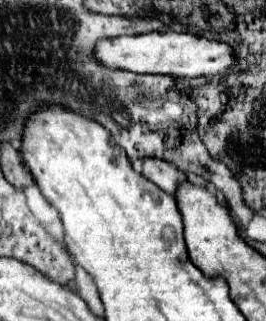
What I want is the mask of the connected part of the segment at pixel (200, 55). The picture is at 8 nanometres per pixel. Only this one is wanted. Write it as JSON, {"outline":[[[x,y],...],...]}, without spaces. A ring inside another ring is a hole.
{"outline":[[[156,31],[132,37],[114,37],[100,39],[94,49],[96,61],[108,69],[124,69],[132,73],[158,73],[170,77],[200,77],[200,75],[216,75],[226,71],[234,63],[232,47],[220,41],[212,41],[206,37],[196,37],[188,33],[176,31]]]}

